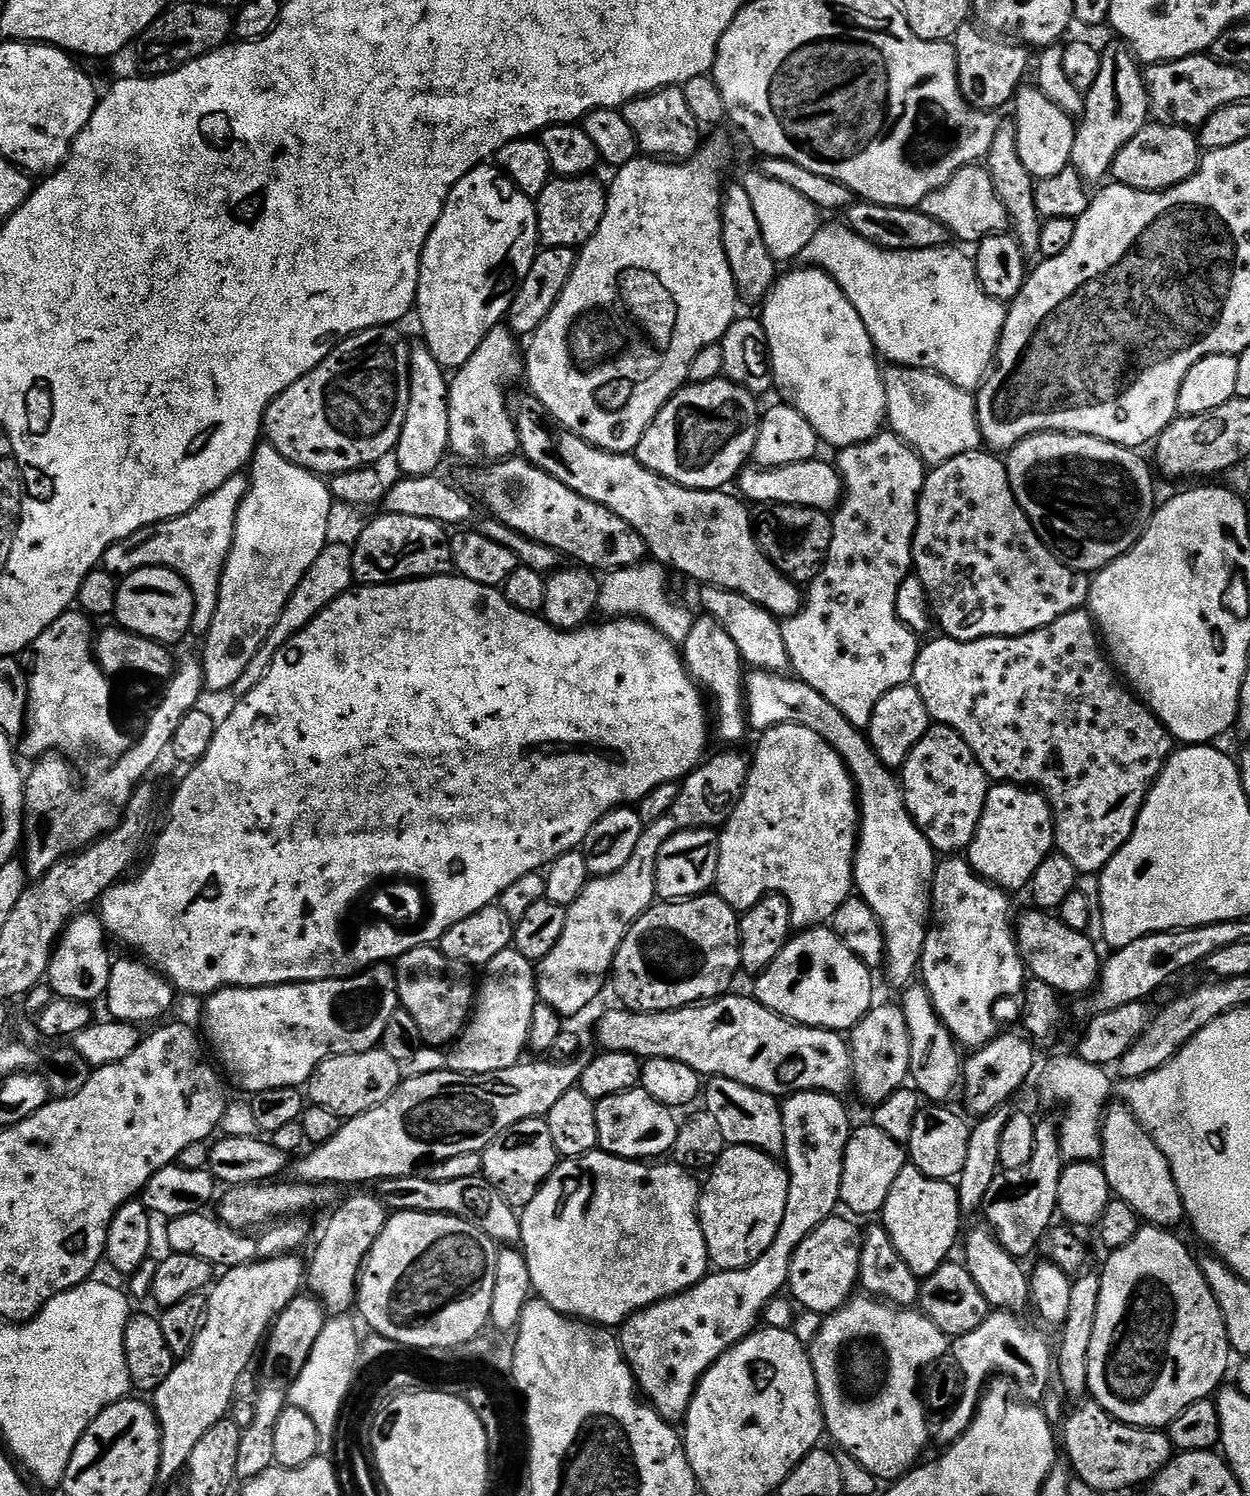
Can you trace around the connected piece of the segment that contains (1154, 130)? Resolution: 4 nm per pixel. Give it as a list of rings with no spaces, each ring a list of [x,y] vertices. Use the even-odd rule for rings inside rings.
[[[1149,122],[1145,124],[1118,154],[1112,163],[1111,179],[1122,186],[1130,186],[1143,192],[1167,192],[1168,189],[1186,182],[1200,165],[1202,149],[1197,133],[1177,124]]]

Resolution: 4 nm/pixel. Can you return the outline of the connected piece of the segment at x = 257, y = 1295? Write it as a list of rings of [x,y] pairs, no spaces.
[[[299,1255],[291,1256],[275,1256],[269,1260],[255,1260],[252,1264],[243,1264],[237,1268],[229,1268],[223,1273],[224,1276],[215,1281],[211,1285],[210,1291],[207,1293],[208,1309],[204,1312],[204,1324],[200,1327],[198,1338],[194,1338],[194,1346],[190,1350],[190,1354],[179,1357],[178,1363],[174,1366],[174,1370],[170,1370],[170,1378],[166,1378],[166,1382],[162,1382],[162,1386],[158,1386],[154,1393],[154,1407],[156,1410],[156,1421],[160,1424],[160,1474],[159,1479],[172,1480],[176,1475],[185,1471],[190,1453],[194,1451],[194,1446],[198,1446],[198,1441],[206,1435],[206,1430],[210,1430],[210,1426],[214,1426],[214,1422],[225,1419],[232,1411],[232,1402],[237,1399],[238,1392],[236,1387],[240,1384],[240,1379],[244,1376],[244,1371],[252,1364],[252,1359],[257,1359],[258,1353],[261,1351],[262,1345],[265,1343],[266,1337],[272,1327],[272,1323],[278,1318],[278,1314],[282,1314],[282,1310],[286,1310],[286,1306],[290,1306],[290,1302],[294,1302],[294,1298],[301,1295],[302,1289],[306,1284],[306,1264],[300,1261]]]

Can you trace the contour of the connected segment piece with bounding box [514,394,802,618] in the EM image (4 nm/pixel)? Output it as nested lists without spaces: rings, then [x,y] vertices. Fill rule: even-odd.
[[[528,394],[520,405],[515,405],[516,429],[520,439],[520,452],[523,459],[528,460],[538,470],[550,474],[550,478],[558,478],[562,486],[570,486],[574,494],[582,494],[582,498],[590,498],[590,502],[598,502],[598,506],[606,506],[622,522],[630,522],[634,530],[638,530],[644,539],[651,559],[657,564],[663,564],[673,573],[681,572],[692,580],[714,588],[725,588],[731,592],[741,592],[758,606],[777,618],[787,618],[802,606],[802,588],[795,580],[784,576],[770,562],[768,555],[760,549],[760,543],[754,535],[754,520],[748,516],[749,505],[739,495],[728,490],[707,492],[697,488],[687,488],[681,484],[662,478],[654,470],[642,466],[635,455],[622,452],[607,452],[588,444],[578,434],[568,428],[561,428],[545,415],[544,407],[535,396]]]

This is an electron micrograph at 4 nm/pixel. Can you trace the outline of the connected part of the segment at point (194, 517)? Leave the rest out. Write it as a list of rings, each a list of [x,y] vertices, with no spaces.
[[[247,475],[231,476],[229,480],[222,482],[222,486],[218,486],[218,490],[202,498],[202,502],[198,502],[198,506],[194,506],[186,514],[140,528],[130,534],[130,538],[114,542],[114,546],[104,551],[103,571],[110,572],[117,578],[128,576],[140,568],[169,568],[172,572],[179,572],[194,594],[192,632],[207,632],[214,618],[226,558],[234,542],[236,515],[246,493]]]

